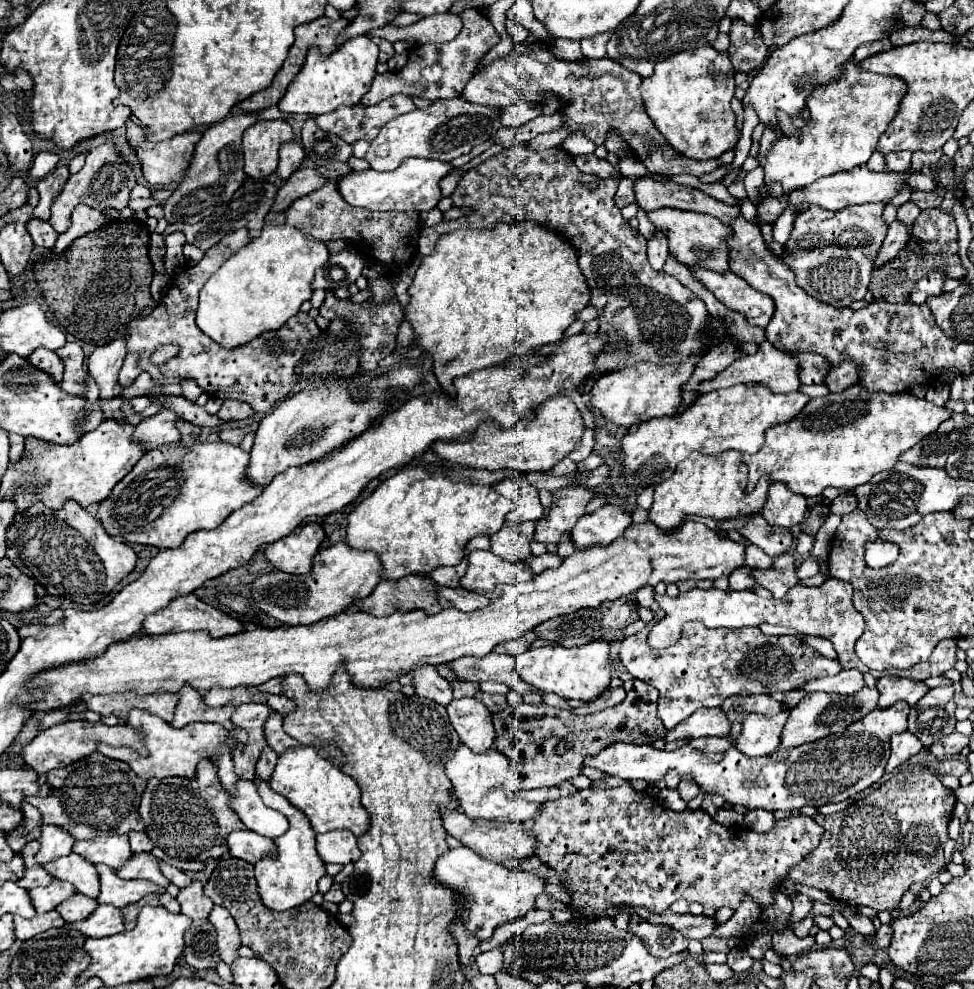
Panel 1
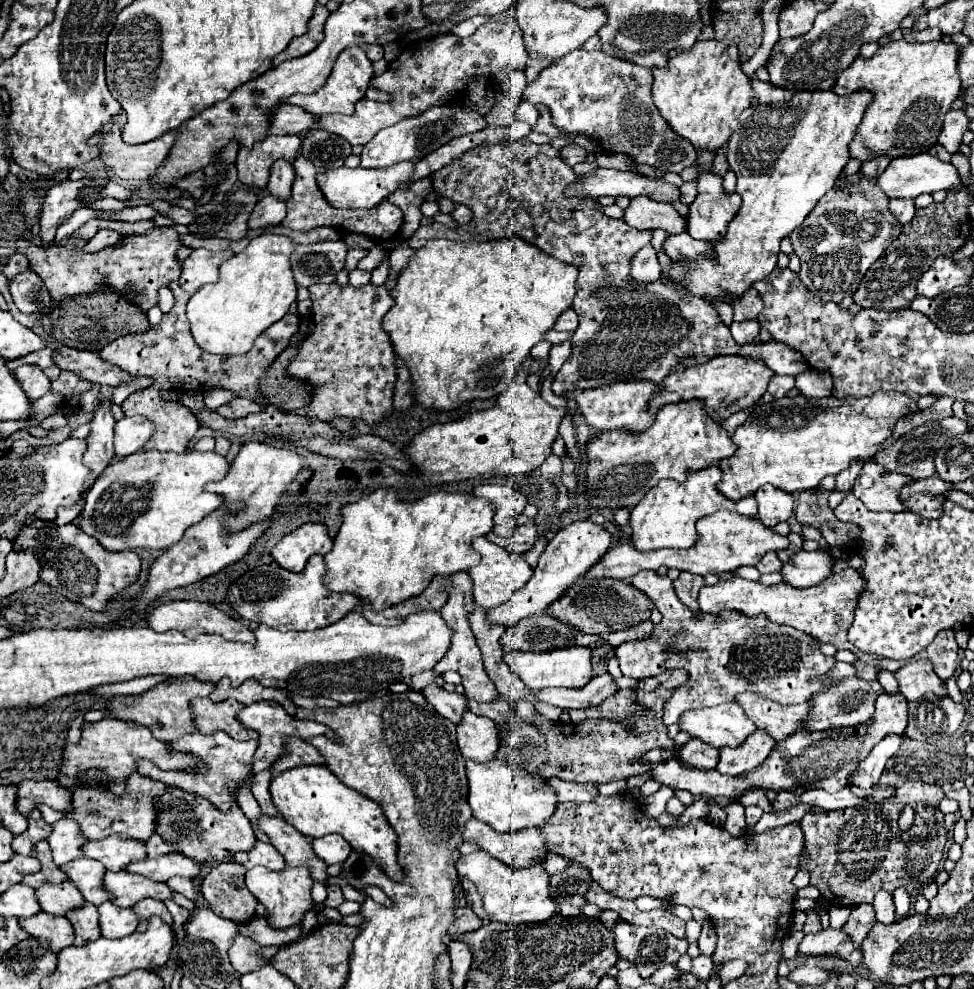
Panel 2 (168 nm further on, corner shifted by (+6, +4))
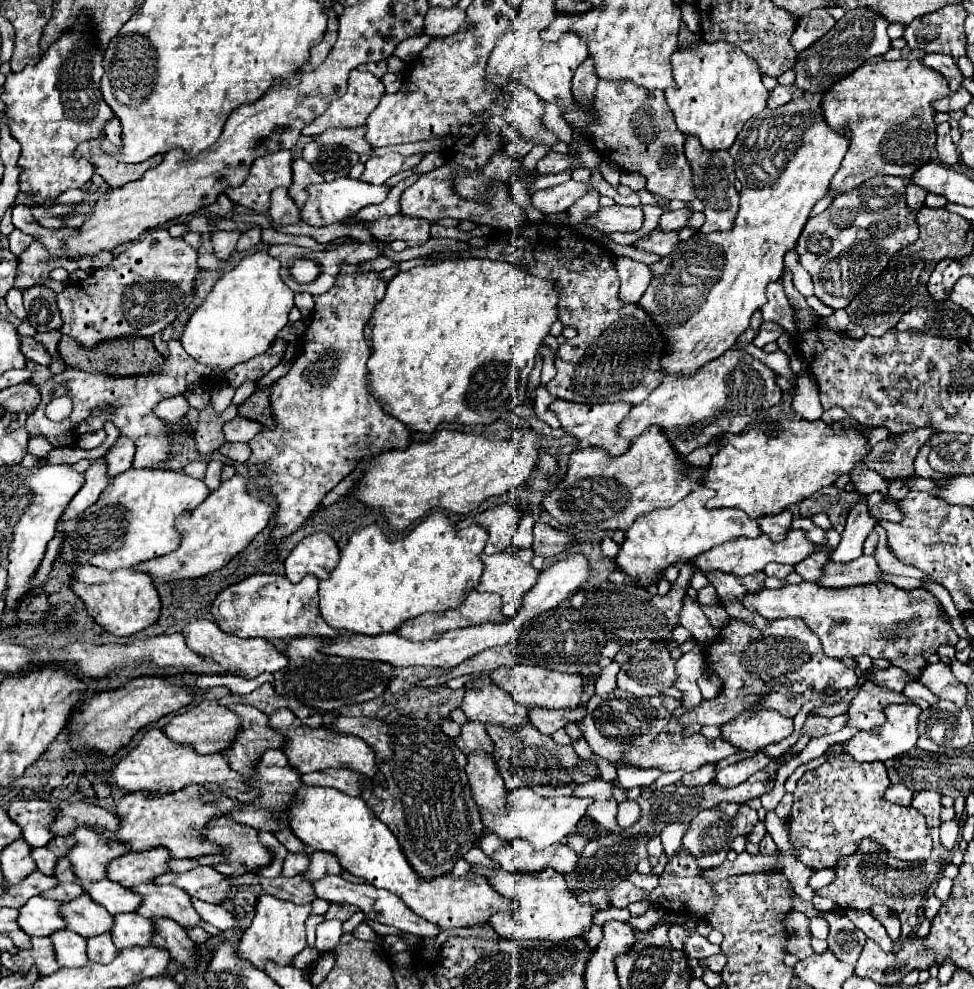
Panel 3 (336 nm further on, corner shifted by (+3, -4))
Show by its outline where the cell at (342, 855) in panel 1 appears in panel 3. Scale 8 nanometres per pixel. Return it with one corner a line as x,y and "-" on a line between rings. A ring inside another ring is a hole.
313,852
311,854
311,878
323,878
327,874
341,874
343,866
331,852

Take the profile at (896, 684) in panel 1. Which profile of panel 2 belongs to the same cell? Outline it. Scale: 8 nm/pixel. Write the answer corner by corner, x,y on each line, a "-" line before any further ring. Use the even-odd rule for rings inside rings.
928,658
910,660
904,668
900,668
896,674
896,680
900,684
900,692
906,696
906,700
920,700
926,692
932,692
936,696
948,696
948,688
942,678
934,672
934,666

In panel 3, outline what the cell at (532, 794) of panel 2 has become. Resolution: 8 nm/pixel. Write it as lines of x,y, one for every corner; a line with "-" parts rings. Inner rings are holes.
517,788
507,792
507,814
491,814
489,810
481,812
481,822
501,840
511,842
515,838
529,842
535,850
543,850
565,836
569,836
579,820
585,816
587,806
591,804
589,798
575,798
575,796
561,796
561,798
543,798
537,796
531,788

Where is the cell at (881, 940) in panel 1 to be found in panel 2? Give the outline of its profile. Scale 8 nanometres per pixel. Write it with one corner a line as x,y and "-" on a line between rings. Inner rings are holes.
826,928
816,934
806,934
800,942
800,954
806,956
834,956
840,960
850,962
852,966
858,966
862,962
862,948
856,948
848,936
844,936
842,930

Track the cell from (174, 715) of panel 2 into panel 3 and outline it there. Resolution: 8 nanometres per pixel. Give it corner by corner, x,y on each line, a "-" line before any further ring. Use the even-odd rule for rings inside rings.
223,686
207,688
203,692
201,702
197,702
193,708
189,708
183,714
175,714
171,722
163,728
167,738
175,744
183,746
193,746
197,754
213,754
213,752
223,752
223,746
227,746
227,738
231,738
231,730
239,730
239,718
237,714
231,714
231,710
223,708
217,704
219,698
227,696
229,690

